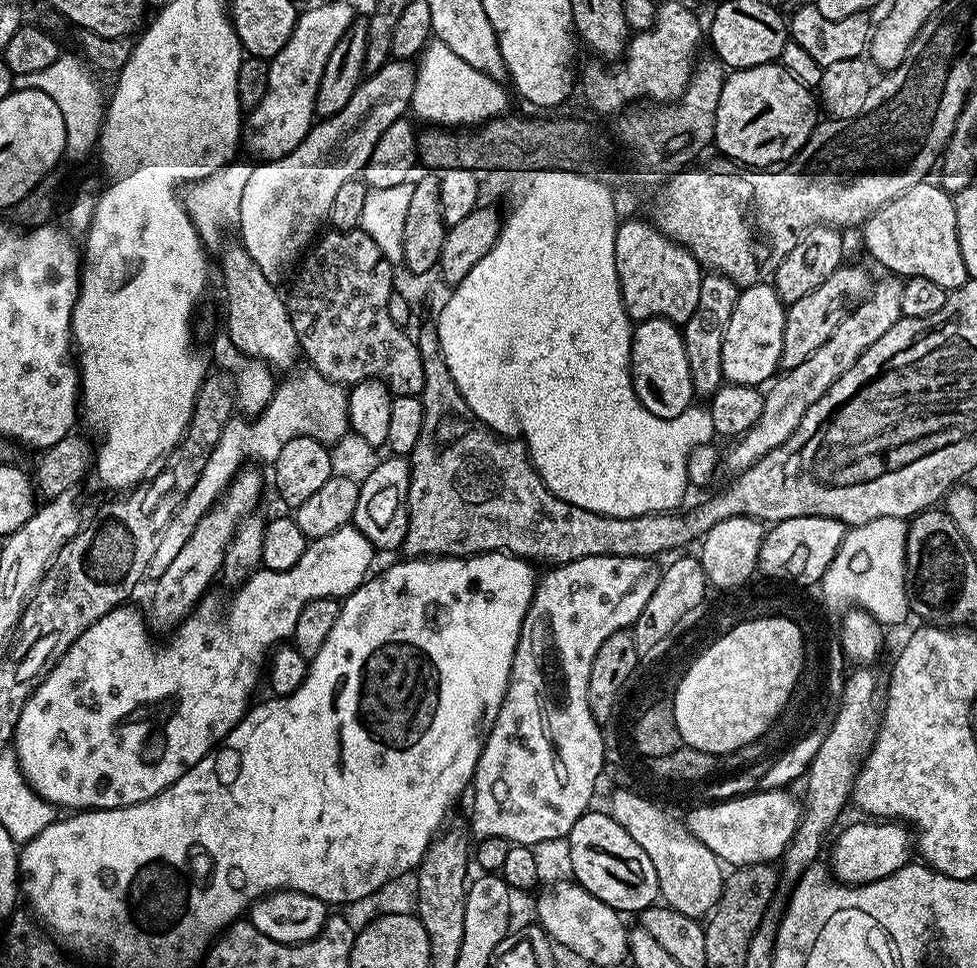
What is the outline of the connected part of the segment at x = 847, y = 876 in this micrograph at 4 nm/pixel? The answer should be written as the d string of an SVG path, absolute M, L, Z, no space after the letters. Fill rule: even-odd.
M860 818L832 844L830 872L845 886L859 886L878 882L905 868L914 856L914 836L903 823L879 818Z

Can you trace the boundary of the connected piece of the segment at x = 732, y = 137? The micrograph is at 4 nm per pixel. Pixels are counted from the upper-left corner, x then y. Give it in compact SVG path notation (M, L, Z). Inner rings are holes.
M779 62L729 71L718 98L715 147L720 147L730 159L737 160L740 163L737 165L747 166L752 170L768 170L773 166L783 165L796 156L802 146L806 146L810 134L815 130L818 123L816 106L818 107L818 100L813 89L798 82L798 78L790 75Z

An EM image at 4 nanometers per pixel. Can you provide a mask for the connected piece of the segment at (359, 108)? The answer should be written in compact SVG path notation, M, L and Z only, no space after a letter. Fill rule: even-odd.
M390 59L377 72L365 75L360 88L354 90L354 98L350 98L350 102L346 102L346 106L342 106L338 114L323 117L319 122L313 123L304 141L290 155L281 160L266 160L255 165L253 173L247 179L246 190L242 193L238 233L244 239L241 240L242 246L254 258L258 270L262 270L268 280L280 282L288 271L293 271L302 253L317 239L321 231L320 223L328 220L330 206L334 206L338 189L363 173L366 162L370 162L370 154L374 154L374 146L378 146L378 138L382 138L382 133L391 124L405 119L416 85L416 69L415 63Z

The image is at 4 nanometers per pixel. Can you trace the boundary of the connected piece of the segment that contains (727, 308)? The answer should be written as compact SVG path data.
M708 272L700 281L698 306L682 325L686 362L690 365L690 382L697 397L710 398L725 383L722 374L722 342L726 338L726 326L730 326L732 311L740 294L741 289L734 281L727 280L717 272Z

